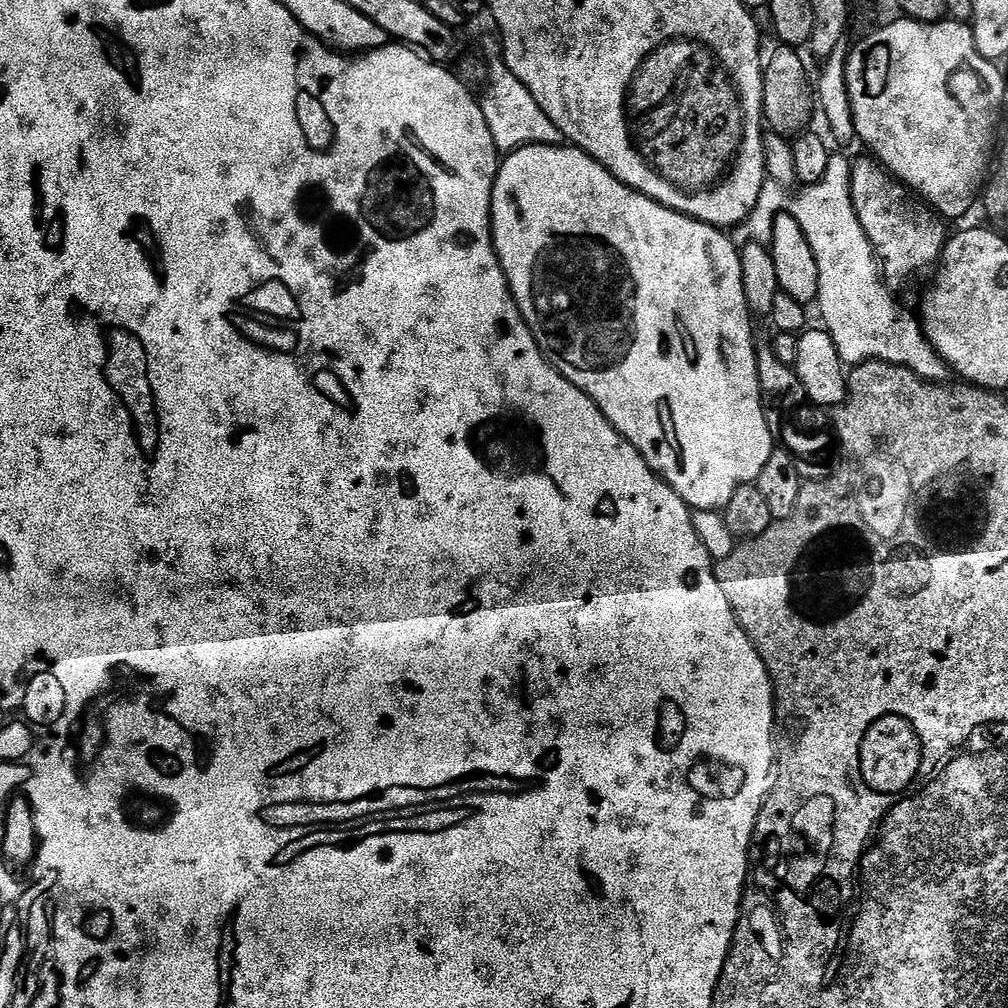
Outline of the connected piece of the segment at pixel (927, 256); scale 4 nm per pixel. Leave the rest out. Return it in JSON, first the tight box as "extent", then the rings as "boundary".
{"extent":[850,159,946,290],"boundary":[[[867,159],[851,161],[850,208],[856,214],[859,231],[864,231],[871,251],[880,261],[882,275],[889,289],[897,290],[911,276],[918,275],[923,268],[931,269],[939,261],[946,243],[945,221],[938,218],[937,213],[906,185],[901,184],[879,160]]]}

